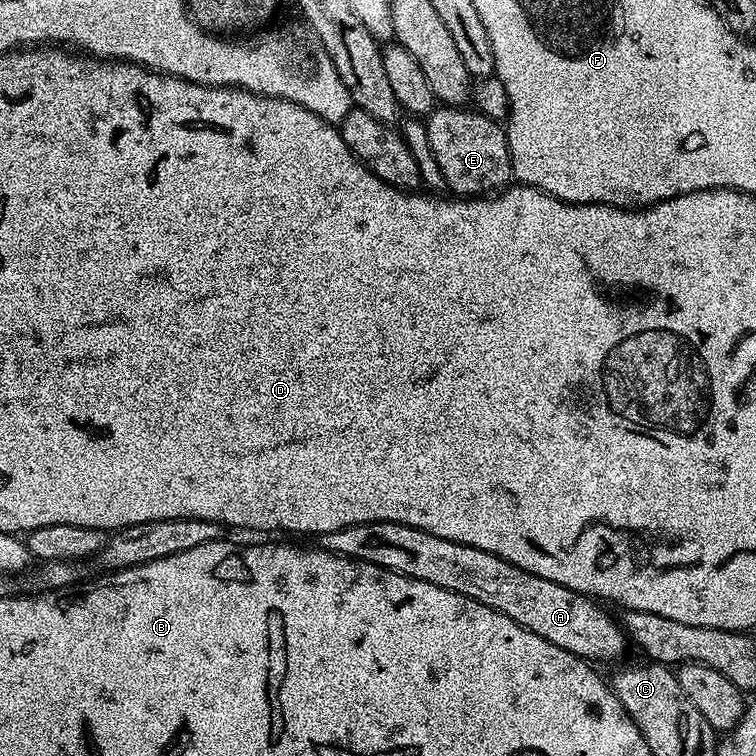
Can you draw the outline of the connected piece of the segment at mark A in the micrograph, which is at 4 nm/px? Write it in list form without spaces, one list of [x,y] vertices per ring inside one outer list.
[[[374,522],[346,526],[337,532],[325,532],[319,537],[319,547],[336,556],[345,556],[351,560],[370,562],[374,566],[382,566],[391,572],[409,576],[422,582],[430,582],[442,590],[454,590],[458,594],[466,594],[466,598],[474,598],[474,602],[482,602],[518,622],[526,630],[538,634],[538,638],[546,638],[546,642],[554,642],[554,646],[562,646],[562,650],[570,650],[570,654],[581,656],[583,660],[616,660],[624,652],[626,633],[612,616],[603,612],[601,605],[580,592],[570,590],[553,580],[538,578],[486,550],[478,550],[474,546],[466,546],[458,542],[450,542],[446,538],[438,538],[434,534],[426,534],[417,528],[402,526],[394,522]]]

